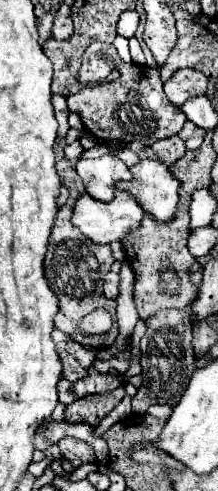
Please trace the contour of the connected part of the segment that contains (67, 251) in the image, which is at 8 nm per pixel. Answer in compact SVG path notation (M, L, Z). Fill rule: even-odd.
M60 159L56 163L56 171L60 175L60 183L68 189L68 201L66 205L60 207L58 211L58 217L56 217L56 225L52 229L52 235L50 235L50 243L48 243L48 253L46 253L46 259L44 259L44 271L46 271L46 279L48 279L48 285L50 289L58 295L60 299L60 311L54 319L56 323L56 329L62 329L64 333L68 333L74 341L78 341L80 345L84 347L92 347L92 349L102 349L102 347L108 347L114 343L114 339L118 337L118 325L116 325L116 301L110 301L104 297L102 293L102 283L104 283L104 277L106 273L110 271L112 263L114 263L114 257L112 257L112 249L108 245L96 245L92 241L86 239L84 233L78 231L78 227L72 225L72 207L76 203L76 199L80 195L84 195L84 185L80 181L80 177L76 175L76 169L72 165L72 161L68 159ZM104 307L106 311L110 311L112 319L114 319L114 325L108 333L102 333L102 335L84 335L80 333L78 329L78 321L82 321L84 315L92 313L94 309L100 309Z

